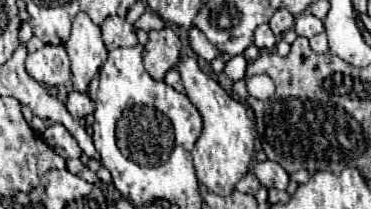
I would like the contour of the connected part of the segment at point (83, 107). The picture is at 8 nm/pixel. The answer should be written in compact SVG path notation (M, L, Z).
M70 91L68 93L68 101L66 101L66 107L70 111L70 115L78 121L78 119L84 119L86 115L94 113L96 111L96 103L88 97L88 93L80 93L80 91Z

